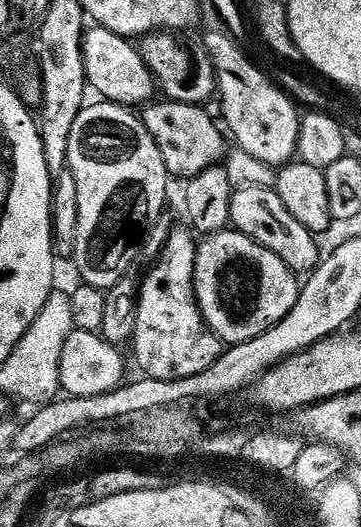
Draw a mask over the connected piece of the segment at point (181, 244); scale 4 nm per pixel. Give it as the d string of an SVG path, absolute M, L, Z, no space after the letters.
M176 227L172 231L162 256L142 277L134 307L135 360L144 368L142 371L155 380L180 380L201 374L201 370L209 370L225 351L223 341L211 333L211 327L203 320L199 309L195 297L197 240L186 227L183 228Z

